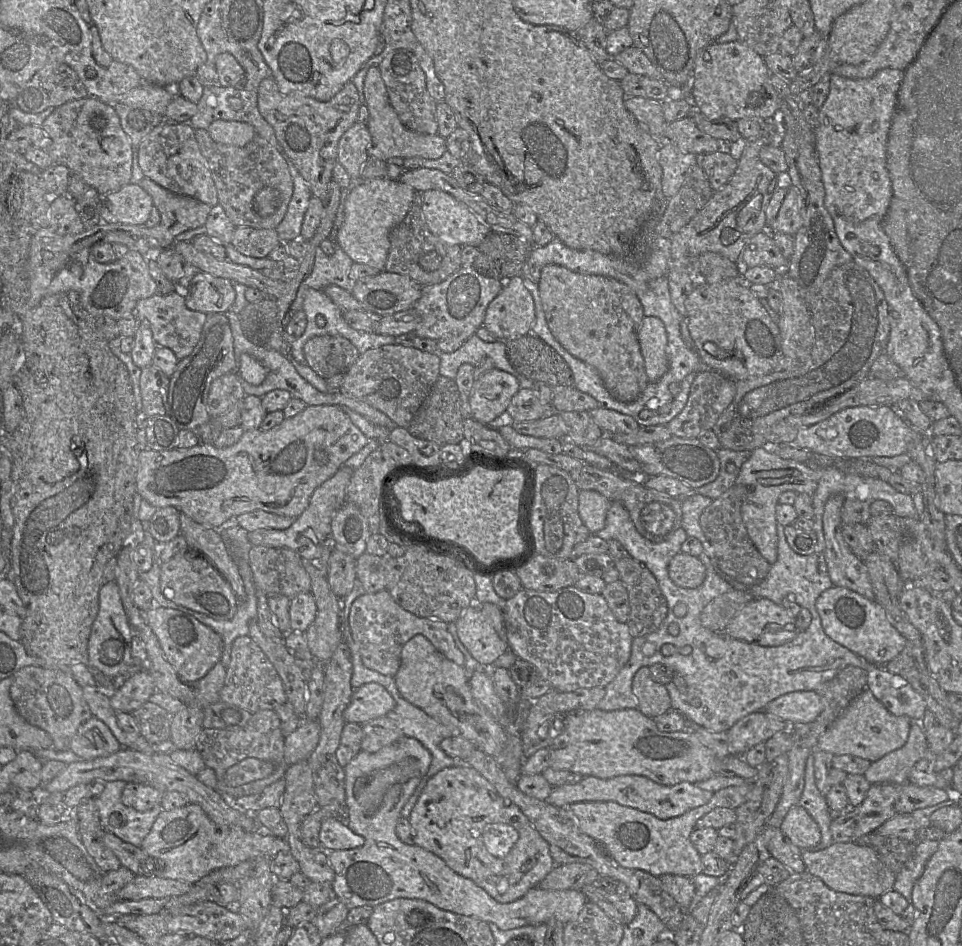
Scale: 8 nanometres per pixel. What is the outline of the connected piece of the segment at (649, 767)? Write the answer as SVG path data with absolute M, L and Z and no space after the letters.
M595 708L589 711L575 711L564 714L562 723L563 730L554 737L550 745L550 767L555 770L568 770L582 776L594 776L601 779L621 775L642 775L665 786L681 782L694 784L715 775L715 754L693 732L689 730L660 731L654 719L644 715L638 708L615 711L604 711Z

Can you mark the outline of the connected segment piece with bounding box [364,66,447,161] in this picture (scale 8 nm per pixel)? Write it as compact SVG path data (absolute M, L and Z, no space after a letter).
M371 66L365 76L364 97L369 112L367 127L372 143L369 156L387 161L389 158L421 157L423 159L438 159L447 150L446 138L439 134L430 135L408 129L399 119L398 114L389 101L386 85L378 67Z

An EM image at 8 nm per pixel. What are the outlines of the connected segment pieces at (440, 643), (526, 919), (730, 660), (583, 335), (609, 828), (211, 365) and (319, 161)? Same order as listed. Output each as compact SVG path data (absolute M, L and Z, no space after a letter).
M385 589L376 593L365 593L357 597L349 611L348 622L352 637L359 648L364 665L384 675L397 673L404 644L415 635L423 635L446 658L464 666L465 657L449 632L448 623L417 616L402 608Z
M403 736L397 741L393 742L392 744L383 747L382 749L378 750L377 752L366 752L361 750L345 767L345 793L346 793L346 824L348 827L358 835L361 835L365 842L362 846L347 850L335 850L335 851L328 851L327 858L335 871L335 878L331 884L331 888L333 891L333 895L339 899L348 909L352 909L355 907L360 906L369 906L375 907L379 904L382 904L387 901L394 900L396 898L411 898L411 899L419 899L424 900L427 902L432 903L433 905L437 906L440 909L450 911L456 914L475 917L487 923L495 924L501 930L510 930L522 926L528 925L538 925L542 923L548 923L550 920L557 920L562 922L563 924L567 923L568 921L572 921L577 918L578 914L582 910L584 904L587 902L586 896L582 893L582 891L577 890L546 890L541 888L540 886L534 887L530 889L524 896L521 898L510 902L510 903L500 903L493 899L484 889L479 887L477 884L474 883L471 879L465 878L455 871L453 871L443 859L439 856L435 855L434 853L425 850L416 844L405 844L403 843L397 836L395 828L396 824L401 817L407 818L412 810L413 806L415 805L418 796L422 789L424 788L428 778L427 772L431 765L432 756L428 749L426 749L421 742L417 739L410 738L407 736Z
M811 608L808 611L812 616L809 627L805 631L799 632L792 641L780 646L761 646L748 643L734 639L726 633L723 633L722 644L720 644L720 646L710 644L710 642L697 642L697 645L688 645L688 643L686 643L682 646L682 643L687 641L687 639L684 638L684 629L678 627L676 623L669 624L668 636L671 640L667 640L667 642L661 643L660 645L672 644L675 646L675 652L669 655L673 657L666 657L662 664L669 667L671 670L675 670L685 680L689 696L698 697L701 701L699 707L691 706L687 702L685 694L679 692L676 685L671 681L665 685L671 699L671 710L680 712L689 723L702 726L709 731L728 731L744 716L764 710L769 702L784 694L795 691L817 692L823 684L831 680L847 666L856 666L867 672L877 666L832 640L825 633L819 614L816 614Z
M560 265L544 266L537 287L547 325L557 341L598 371L612 397L635 401L649 383L638 340L645 316L636 294L613 278L579 274Z
M747 781L741 786L723 788L714 792L706 804L666 820L614 801L576 802L568 805L567 810L576 820L580 830L596 840L622 867L643 870L657 877L664 874L693 877L702 873L701 855L690 840L697 821L718 807L735 810L749 800L752 788L753 781Z
M225 313L206 314L200 339L193 351L179 360L174 373L169 378L166 415L179 429L186 429L197 435L197 430L208 423L211 416L206 410L206 401L211 384L237 368L237 356L229 320Z
M273 77L263 79L258 87L258 108L273 127L276 137L294 166L308 183L312 196L324 200L338 156L342 135L356 122L360 98L352 81L329 101L319 101L301 93L284 94Z

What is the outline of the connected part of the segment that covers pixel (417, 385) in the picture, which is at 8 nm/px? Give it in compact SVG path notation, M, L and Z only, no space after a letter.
M388 344L360 354L345 373L339 391L348 398L363 401L384 413L398 427L411 423L439 373L439 354L423 352L413 347Z

